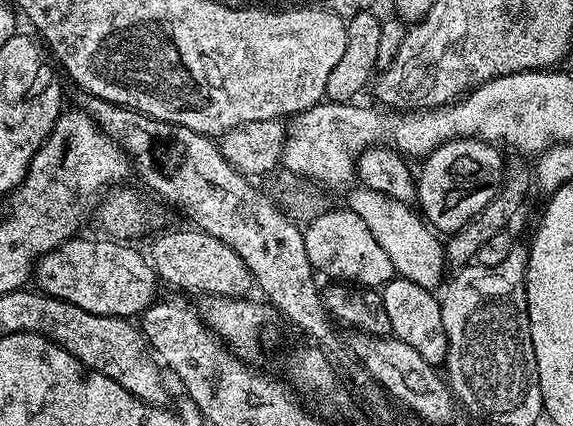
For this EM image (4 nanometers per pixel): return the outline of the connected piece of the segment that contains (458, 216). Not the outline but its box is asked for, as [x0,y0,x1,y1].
[416,139,506,229]

